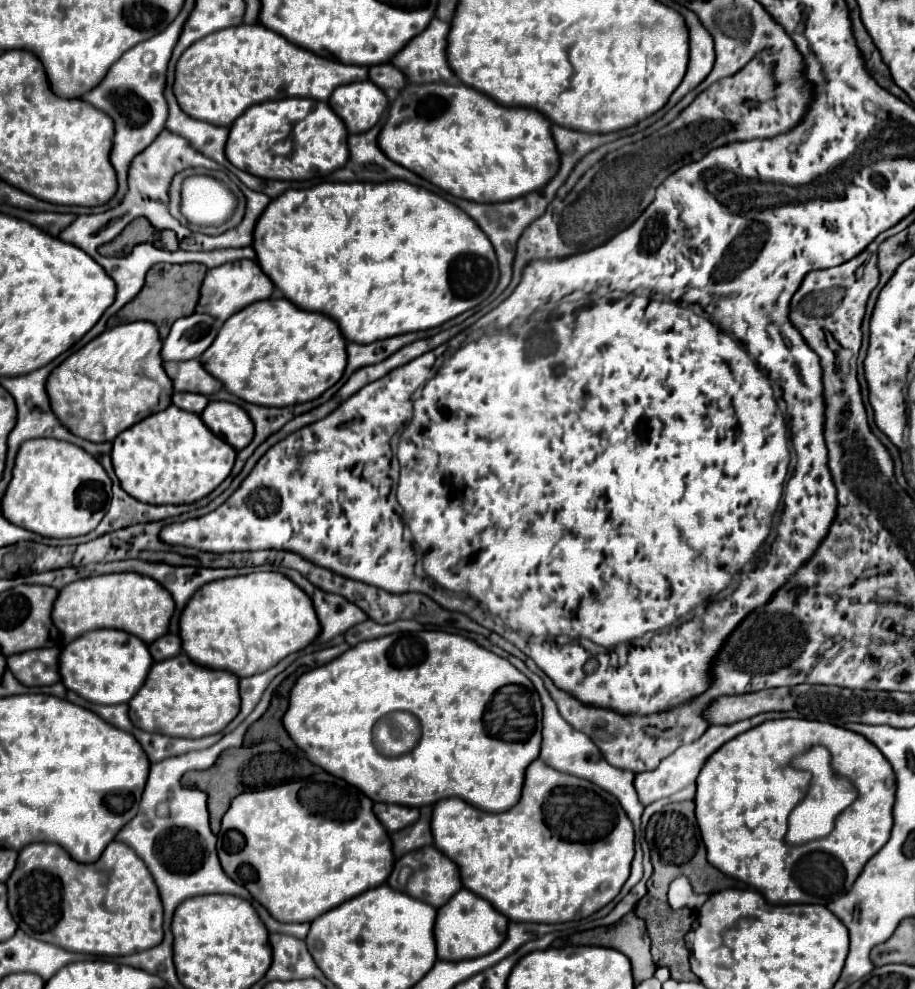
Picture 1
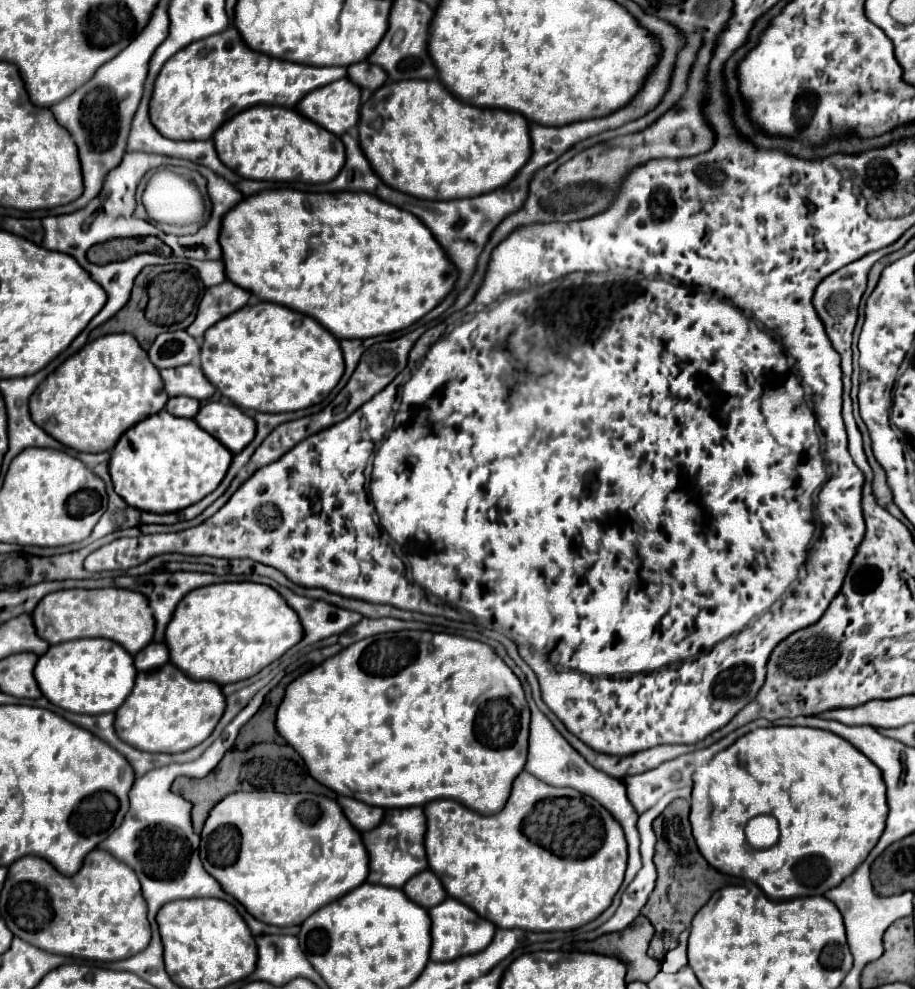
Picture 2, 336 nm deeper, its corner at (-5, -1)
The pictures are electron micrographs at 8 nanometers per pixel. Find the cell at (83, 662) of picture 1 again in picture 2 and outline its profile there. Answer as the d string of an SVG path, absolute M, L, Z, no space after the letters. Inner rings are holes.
M80 639L52 645L36 663L34 677L42 695L70 713L102 715L114 713L130 695L136 679L134 659L128 651L108 639Z

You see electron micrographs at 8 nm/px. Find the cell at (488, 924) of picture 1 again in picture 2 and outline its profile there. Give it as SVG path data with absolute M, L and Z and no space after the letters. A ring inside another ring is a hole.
M450 897L444 899L438 907L432 907L428 915L432 921L432 929L430 929L432 933L430 959L432 961L450 961L450 959L458 959L458 955L472 955L474 951L482 951L482 947L490 943L496 931L496 927L490 921L478 917L474 911L470 911L470 907Z

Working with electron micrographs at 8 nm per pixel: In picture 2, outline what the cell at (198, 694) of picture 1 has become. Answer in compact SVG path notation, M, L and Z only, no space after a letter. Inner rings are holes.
M166 663L158 671L136 675L132 693L116 711L114 729L122 741L140 751L182 753L210 737L224 707L226 697L218 685L210 681L192 681L172 663Z

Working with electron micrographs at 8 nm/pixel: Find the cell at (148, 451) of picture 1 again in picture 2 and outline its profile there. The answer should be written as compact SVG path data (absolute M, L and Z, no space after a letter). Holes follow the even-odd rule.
M160 411L136 423L120 437L108 467L114 491L130 507L148 513L176 513L212 493L224 479L230 461L232 453L212 435L206 435L194 419L178 419Z

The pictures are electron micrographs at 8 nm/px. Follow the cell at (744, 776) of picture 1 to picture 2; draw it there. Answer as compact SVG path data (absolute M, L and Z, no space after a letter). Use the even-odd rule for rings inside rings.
M762 727L756 729L744 737L740 737L736 743L732 743L728 749L720 751L718 755L714 755L714 759L706 765L702 765L696 773L694 773L694 789L692 789L692 809L690 809L690 823L692 823L692 835L696 839L696 845L702 853L702 857L716 867L720 873L732 875L732 877L742 877L750 882L755 883L758 887L762 887L762 891L770 897L770 899L794 899L794 897L808 897L808 895L824 895L830 887L836 887L838 883L842 883L842 879L846 879L848 875L852 875L852 871L864 863L864 859L868 857L868 853L872 851L872 847L878 843L882 831L884 831L884 821L888 815L888 805L886 805L886 785L882 781L882 771L870 761L866 759L866 755L862 755L856 747L852 747L850 743L846 743L846 739L840 739L834 733L826 733L822 729L810 729L810 727ZM756 815L772 815L776 817L778 825L780 825L780 839L774 847L768 849L754 849L748 845L746 837L744 837L744 827L746 823L756 817Z

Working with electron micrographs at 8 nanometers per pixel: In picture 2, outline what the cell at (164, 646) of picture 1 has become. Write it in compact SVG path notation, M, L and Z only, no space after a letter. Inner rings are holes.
M150 643L138 655L134 655L134 667L138 671L154 671L168 663L168 647L164 643Z

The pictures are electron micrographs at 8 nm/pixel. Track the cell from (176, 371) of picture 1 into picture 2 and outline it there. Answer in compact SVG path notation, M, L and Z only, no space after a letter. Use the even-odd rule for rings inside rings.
M194 363L174 367L174 369L162 369L160 375L162 375L164 389L166 389L168 397L186 395L186 397L192 397L198 401L206 401L216 391L214 385L210 385L208 379L204 377L202 369Z

